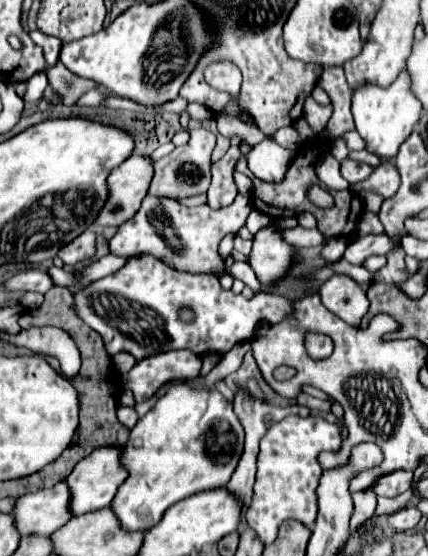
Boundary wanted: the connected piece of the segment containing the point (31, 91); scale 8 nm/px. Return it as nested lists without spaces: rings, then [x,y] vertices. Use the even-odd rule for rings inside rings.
[[[37,73],[33,75],[29,81],[27,81],[27,87],[25,87],[25,93],[23,93],[23,101],[25,103],[33,103],[33,101],[39,101],[45,93],[45,87],[47,87],[47,77],[43,73]]]

